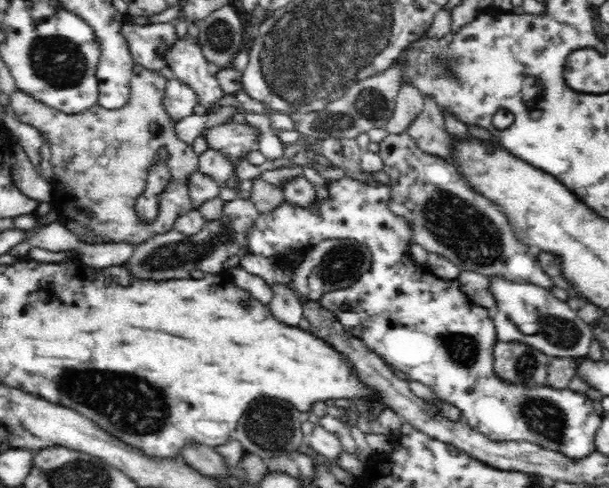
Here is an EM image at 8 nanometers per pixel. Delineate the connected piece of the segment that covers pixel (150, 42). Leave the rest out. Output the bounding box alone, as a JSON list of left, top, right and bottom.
[119,19,177,72]

